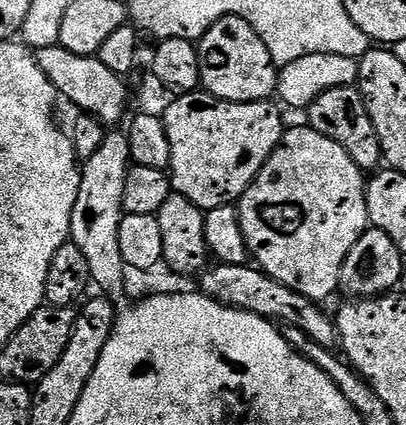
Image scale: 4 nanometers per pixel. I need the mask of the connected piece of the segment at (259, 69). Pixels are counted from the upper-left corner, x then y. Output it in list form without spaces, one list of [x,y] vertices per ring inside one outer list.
[[[239,17],[219,19],[199,40],[199,52],[201,55],[201,85],[204,92],[224,101],[242,103],[268,101],[278,92],[279,66],[273,61],[271,51],[267,49],[263,39],[256,33],[255,27],[246,19]]]

